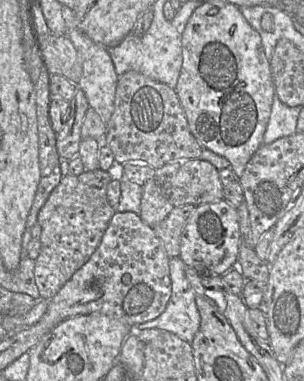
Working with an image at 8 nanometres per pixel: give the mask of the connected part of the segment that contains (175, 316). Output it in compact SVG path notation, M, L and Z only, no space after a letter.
M180 256L169 258L171 297L165 310L157 318L132 327L140 330L158 328L192 342L199 330L201 316L194 289L185 274L186 266Z

